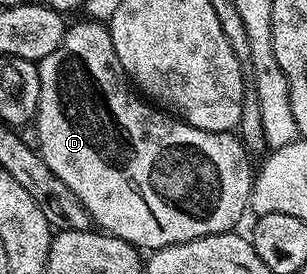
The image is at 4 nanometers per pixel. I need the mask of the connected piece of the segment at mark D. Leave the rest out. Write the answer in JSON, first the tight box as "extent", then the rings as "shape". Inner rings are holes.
{"extent":[34,18,254,250],"shape":[[[84,18],[81,24],[76,24],[73,28],[71,25],[65,31],[59,46],[45,60],[39,61],[38,67],[40,69],[40,97],[34,121],[40,139],[38,155],[46,162],[46,166],[50,166],[50,170],[54,170],[54,174],[58,174],[58,178],[62,178],[62,182],[66,182],[66,186],[70,186],[70,190],[74,190],[74,194],[78,194],[82,206],[86,206],[86,210],[92,215],[93,225],[99,231],[106,232],[109,236],[122,238],[141,250],[155,250],[171,244],[206,238],[219,232],[233,231],[237,227],[236,223],[243,218],[244,211],[246,213],[249,211],[254,164],[252,168],[251,162],[248,161],[250,153],[244,147],[239,135],[232,132],[198,130],[137,95],[128,77],[125,76],[123,68],[120,67],[118,58],[114,54],[114,42],[103,23]]]}

